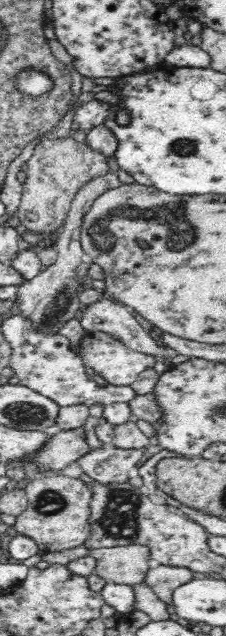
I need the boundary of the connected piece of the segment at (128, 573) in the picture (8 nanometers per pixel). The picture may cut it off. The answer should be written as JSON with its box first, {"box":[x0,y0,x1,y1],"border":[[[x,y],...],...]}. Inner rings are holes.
{"box":[90,545,149,586],"border":[[[142,545],[97,548],[90,551],[96,559],[94,573],[106,583],[135,586],[141,584],[149,570],[149,548]]]}

